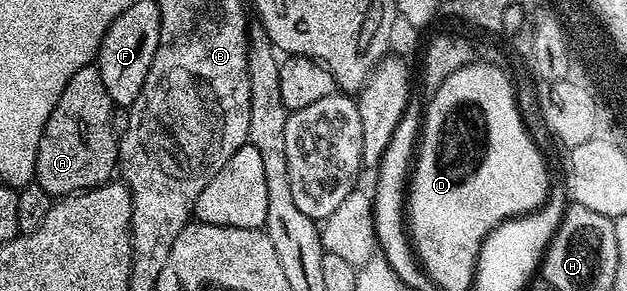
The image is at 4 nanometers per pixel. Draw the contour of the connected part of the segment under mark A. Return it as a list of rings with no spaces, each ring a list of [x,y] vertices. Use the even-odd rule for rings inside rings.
[[[98,66],[82,67],[77,69],[77,73],[73,73],[73,77],[69,77],[65,89],[61,89],[61,97],[57,97],[53,113],[49,113],[49,121],[43,130],[35,158],[34,182],[39,183],[41,189],[45,189],[45,193],[53,197],[78,195],[81,191],[92,191],[94,187],[100,187],[116,174],[119,144],[111,131],[112,106],[109,93],[105,93],[105,81],[101,81]]]

